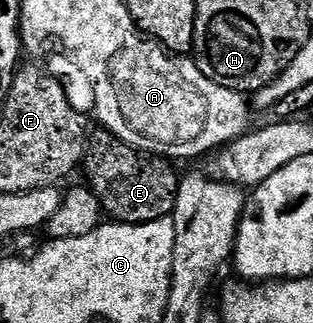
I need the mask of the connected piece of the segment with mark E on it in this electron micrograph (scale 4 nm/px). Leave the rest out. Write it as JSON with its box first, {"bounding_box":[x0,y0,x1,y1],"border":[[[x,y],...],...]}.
{"bounding_box":[84,138,180,224],"border":[[[117,138],[111,139],[111,141],[107,148],[98,148],[95,152],[93,149],[84,161],[84,172],[86,168],[87,174],[90,175],[88,187],[98,196],[99,202],[102,203],[103,213],[111,221],[119,224],[147,224],[153,220],[170,216],[178,197],[180,183],[180,176],[174,173],[175,165],[165,158],[151,158]]]}

